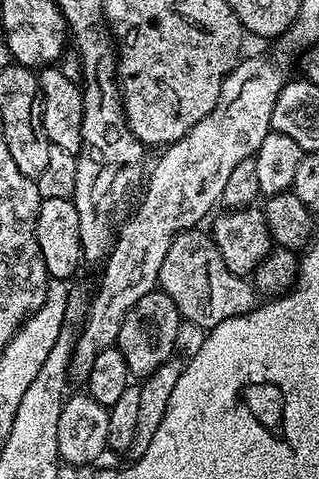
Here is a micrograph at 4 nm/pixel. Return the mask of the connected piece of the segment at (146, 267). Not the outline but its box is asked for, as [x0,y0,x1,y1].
[70,58,284,385]

